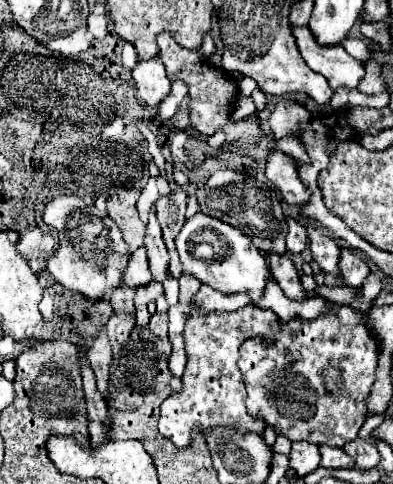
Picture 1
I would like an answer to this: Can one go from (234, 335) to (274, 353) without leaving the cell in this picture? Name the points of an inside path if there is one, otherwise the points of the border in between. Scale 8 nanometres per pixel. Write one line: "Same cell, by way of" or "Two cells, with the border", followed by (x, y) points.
Two cells, with the border (246, 400), (246, 387), (242, 373), (238, 368), (240, 348), (251, 337), (264, 337), (269, 343), (274, 343), (281, 337), (281, 323)

